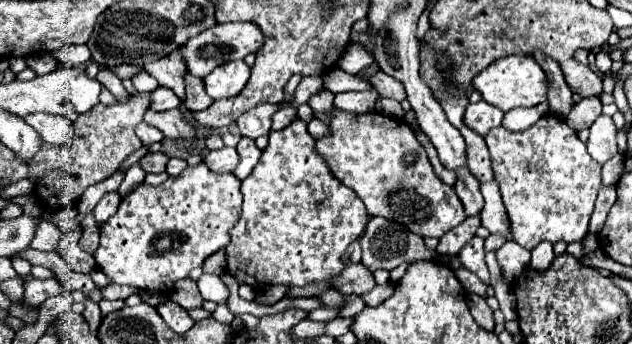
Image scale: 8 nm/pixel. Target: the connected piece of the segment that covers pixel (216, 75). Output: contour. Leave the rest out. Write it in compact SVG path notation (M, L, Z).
M227 62L205 76L205 90L213 100L237 96L251 76L251 68L245 62Z

